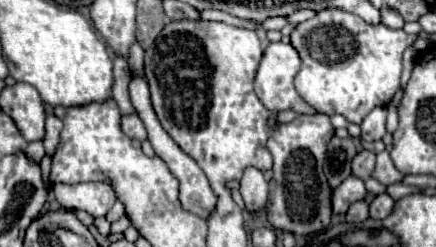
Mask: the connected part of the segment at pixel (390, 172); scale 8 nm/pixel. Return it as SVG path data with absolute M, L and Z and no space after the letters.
M384 150L384 152L378 154L378 160L376 160L376 168L374 168L374 172L372 172L372 178L378 180L382 186L390 186L390 184L402 182L404 174L400 174L400 172L394 168L388 152Z

